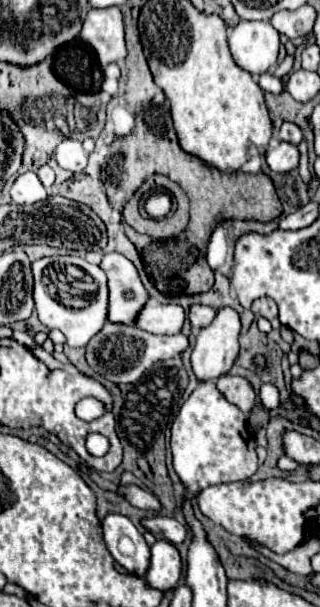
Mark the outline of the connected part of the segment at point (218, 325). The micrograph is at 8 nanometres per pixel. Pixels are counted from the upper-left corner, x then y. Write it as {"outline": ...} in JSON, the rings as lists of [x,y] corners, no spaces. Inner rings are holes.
{"outline":[[[232,307],[218,309],[214,321],[198,331],[192,351],[192,369],[200,381],[230,371],[240,349],[238,335],[240,317]]]}

